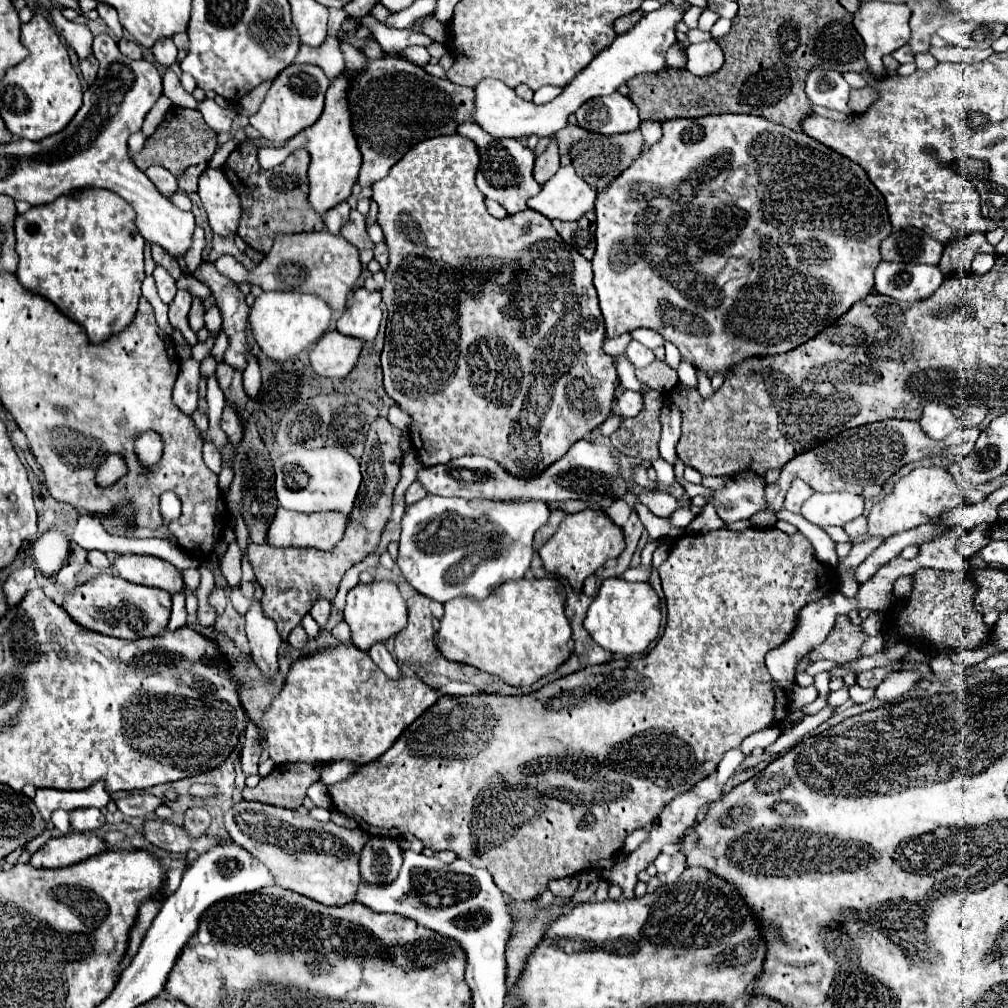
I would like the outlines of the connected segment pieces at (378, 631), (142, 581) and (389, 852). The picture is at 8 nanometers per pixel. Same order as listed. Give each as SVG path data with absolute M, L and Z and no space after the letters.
M389 579L357 583L347 593L347 605L343 613L345 613L345 621L351 627L351 641L363 651L367 651L377 641L387 641L391 635L399 633L407 625L407 603L399 587Z
M119 555L113 559L111 569L131 583L165 589L171 595L185 587L181 573L169 561L153 555Z
M369 837L359 859L361 877L369 883L389 883L397 877L401 863L403 855L397 839Z

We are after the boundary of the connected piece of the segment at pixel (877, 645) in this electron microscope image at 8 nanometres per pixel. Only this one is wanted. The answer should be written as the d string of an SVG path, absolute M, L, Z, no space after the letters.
M879 635L868 638L861 647L860 658L872 656L883 649L884 649L883 636Z

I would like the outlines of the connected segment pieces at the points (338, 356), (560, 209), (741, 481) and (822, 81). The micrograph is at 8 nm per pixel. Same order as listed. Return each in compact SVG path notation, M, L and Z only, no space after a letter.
M327 331L309 351L309 361L311 369L321 377L345 377L355 367L359 353L359 339Z
M571 165L561 167L541 189L539 195L527 201L527 207L543 213L549 219L577 221L581 215L593 209L597 191L583 181Z
M755 473L755 477L733 475L727 481L723 491L713 491L713 501L717 507L717 515L731 523L749 519L755 515L765 503L765 479Z
M813 69L805 81L805 93L813 105L823 105L837 111L849 111L847 101L851 87L837 71Z

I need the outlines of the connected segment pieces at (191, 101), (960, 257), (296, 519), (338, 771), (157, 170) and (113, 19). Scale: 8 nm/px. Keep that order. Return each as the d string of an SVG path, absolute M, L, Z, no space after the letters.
M167 71L163 75L163 95L171 99L176 106L191 107L191 109L199 107L199 101L195 101L195 97L183 89L179 77L173 71Z
M971 233L967 237L951 241L949 245L945 245L945 253L939 263L939 269L945 275L969 273L971 261L977 253L995 253L995 247L991 243L987 243L983 233Z
M277 509L267 541L275 547L315 547L329 551L341 541L345 527L347 515L343 513L297 513Z
M331 763L331 765L325 765L323 771L321 771L321 777L319 781L323 785L333 785L337 781L343 781L349 773L355 773L357 765L351 765L351 763Z
M151 165L147 171L145 171L145 175L153 181L153 185L159 189L159 193L163 193L165 197L169 197L169 195L173 195L175 191L177 191L177 181L175 181L175 177L167 171L167 169L163 169L163 167L155 167L155 165Z
M99 2L96 10L99 17L107 24L115 36L119 39L123 38L123 27L117 18L118 14L110 5Z

